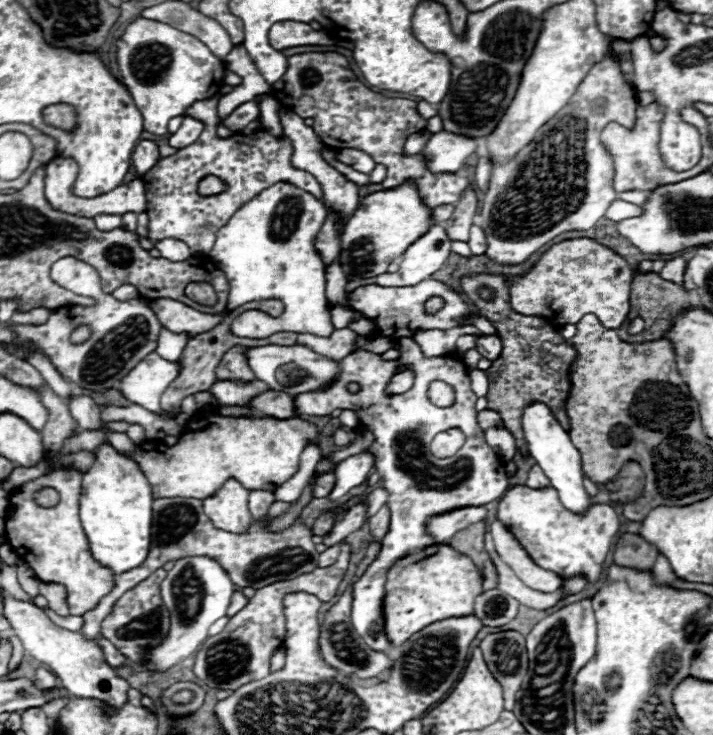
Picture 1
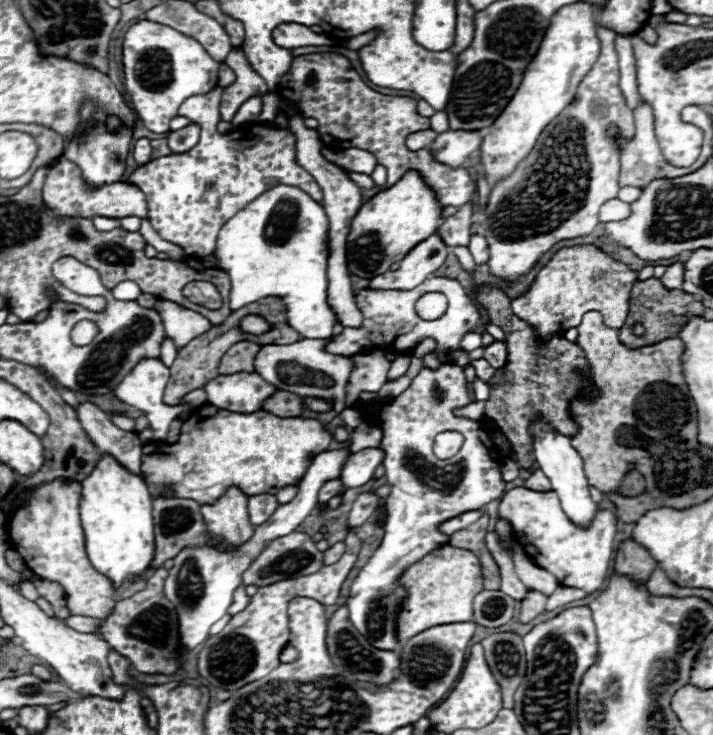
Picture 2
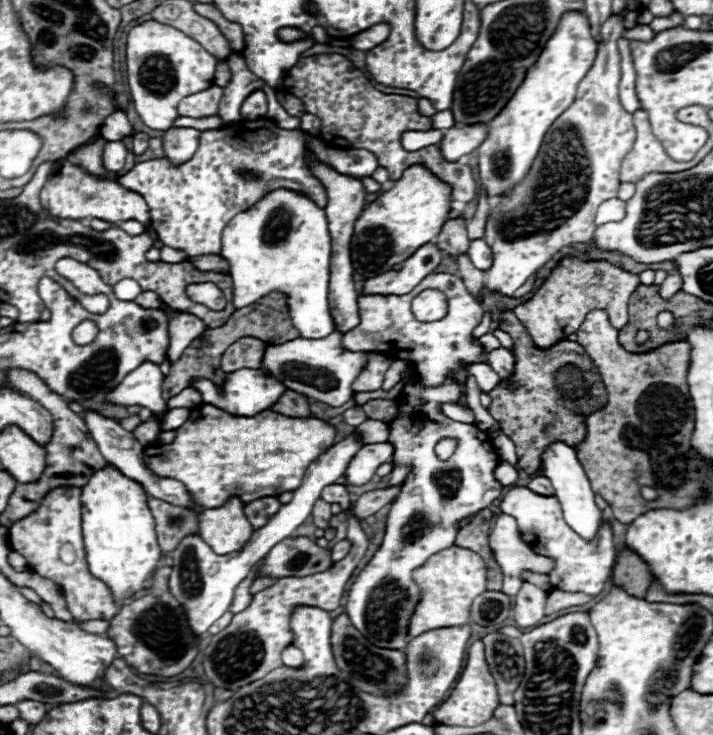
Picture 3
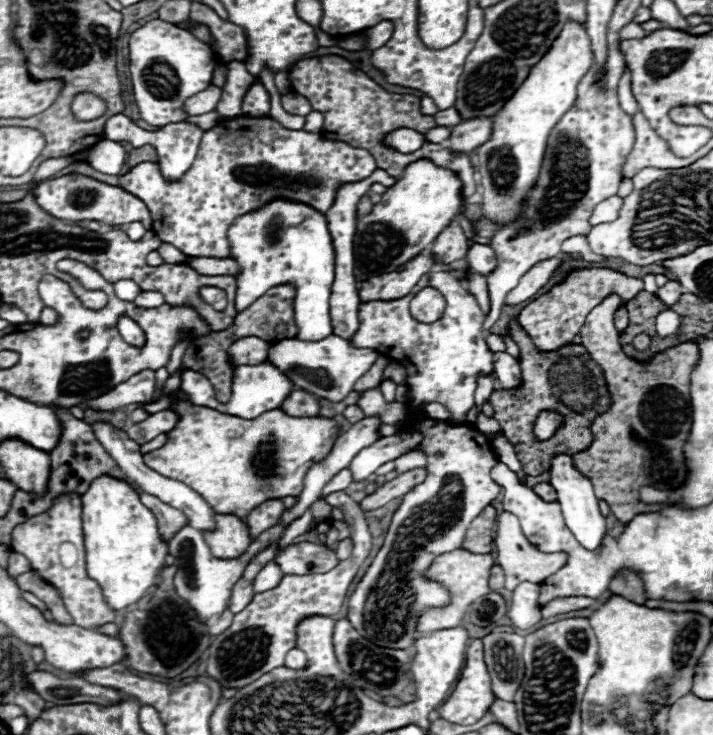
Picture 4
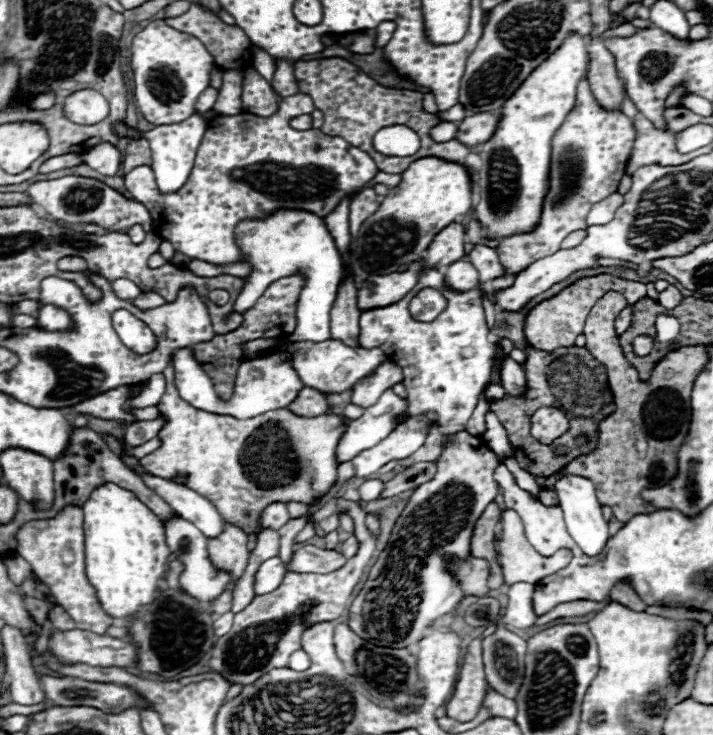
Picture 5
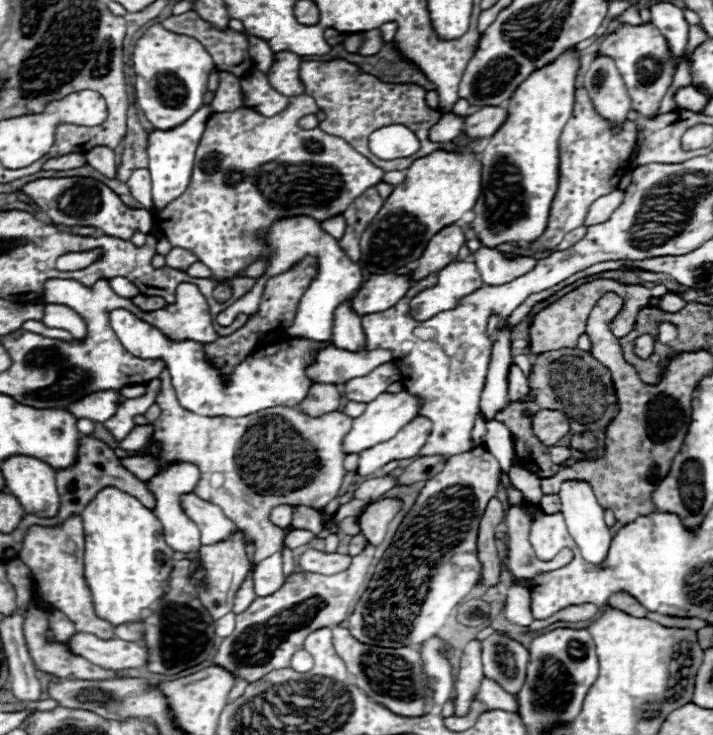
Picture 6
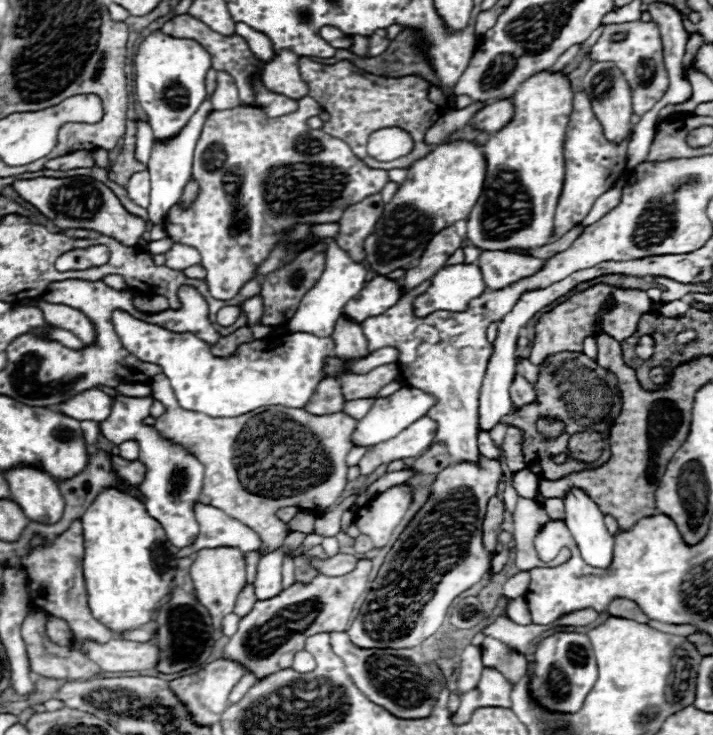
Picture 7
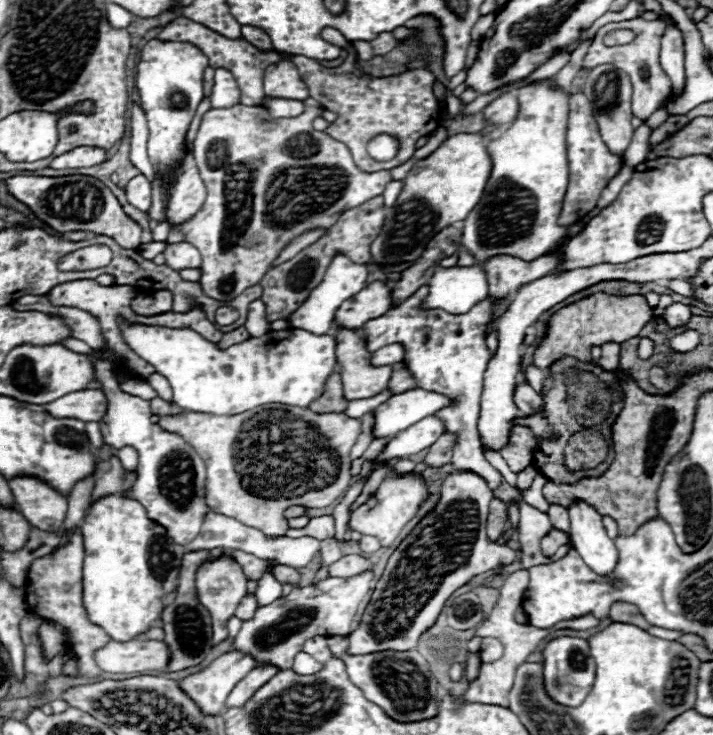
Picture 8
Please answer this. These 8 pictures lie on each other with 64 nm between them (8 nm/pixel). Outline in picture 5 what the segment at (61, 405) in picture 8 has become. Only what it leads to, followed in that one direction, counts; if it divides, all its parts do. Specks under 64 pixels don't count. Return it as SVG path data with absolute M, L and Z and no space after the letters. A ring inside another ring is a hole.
M146 380L133 386L120 386L114 390L106 391L76 404L74 412L84 414L84 416L102 418L102 420L122 420L133 423L136 421L133 414L121 412L121 410L124 403L131 399L130 388L138 388L142 391L148 386L148 382Z

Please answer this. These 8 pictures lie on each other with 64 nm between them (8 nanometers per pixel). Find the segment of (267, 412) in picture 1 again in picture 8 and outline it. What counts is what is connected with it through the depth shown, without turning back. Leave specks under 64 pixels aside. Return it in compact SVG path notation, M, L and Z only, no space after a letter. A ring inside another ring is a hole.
M334 372L326 382L324 394L320 398L316 398L316 402L312 402L312 406L308 406L308 408L316 414L324 414L324 412L344 412L346 406L348 406L348 400L344 398L342 376L338 372Z

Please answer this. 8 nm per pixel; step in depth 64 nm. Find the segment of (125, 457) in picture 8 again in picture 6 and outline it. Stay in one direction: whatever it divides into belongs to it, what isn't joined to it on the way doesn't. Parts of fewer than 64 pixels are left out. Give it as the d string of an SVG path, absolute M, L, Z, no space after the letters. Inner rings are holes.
M146 424L146 426L138 426L132 434L129 434L119 444L119 447L126 450L130 456L134 456L142 446L144 442L148 440L148 436L154 432L154 426L152 424Z

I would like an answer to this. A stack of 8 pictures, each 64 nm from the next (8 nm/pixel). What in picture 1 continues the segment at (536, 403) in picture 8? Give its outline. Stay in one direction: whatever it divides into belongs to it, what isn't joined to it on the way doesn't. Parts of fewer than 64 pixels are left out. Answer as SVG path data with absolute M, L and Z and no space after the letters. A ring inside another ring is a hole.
M478 336L476 342L476 350L490 362L494 362L494 358L500 358L502 354L502 342L498 336Z

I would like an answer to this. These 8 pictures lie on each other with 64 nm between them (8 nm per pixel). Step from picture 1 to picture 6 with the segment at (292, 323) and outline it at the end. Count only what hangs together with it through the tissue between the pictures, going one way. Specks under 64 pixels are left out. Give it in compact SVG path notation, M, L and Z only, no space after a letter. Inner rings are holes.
M296 216L296 218L276 222L268 230L268 250L266 252L270 256L270 264L268 264L266 274L256 278L256 286L248 294L244 294L240 300L236 300L228 310L220 312L216 322L220 326L226 326L226 324L234 322L234 318L238 314L246 314L246 316L256 314L262 292L264 292L264 282L270 276L286 272L290 268L290 264L294 264L300 258L304 258L306 254L310 254L310 256L318 258L318 274L316 274L312 286L308 286L308 290L304 292L304 296L298 304L298 310L296 310L294 323L286 332L291 337L308 336L308 338L314 338L314 340L330 340L332 324L334 324L334 312L342 302L354 298L354 294L360 290L360 286L362 286L362 268L358 264L354 264L344 254L344 250L338 246L336 238L332 238L326 232L320 230L320 222L316 222L314 218L306 218L306 216Z

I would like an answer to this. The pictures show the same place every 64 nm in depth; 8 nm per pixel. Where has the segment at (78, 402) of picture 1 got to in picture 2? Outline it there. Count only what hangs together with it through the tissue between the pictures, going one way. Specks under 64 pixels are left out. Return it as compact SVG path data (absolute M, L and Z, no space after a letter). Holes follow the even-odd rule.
M92 402L80 404L76 414L82 428L88 432L88 436L94 440L96 448L102 454L110 454L128 472L146 478L142 472L142 442L134 432L126 432L114 426L110 416Z

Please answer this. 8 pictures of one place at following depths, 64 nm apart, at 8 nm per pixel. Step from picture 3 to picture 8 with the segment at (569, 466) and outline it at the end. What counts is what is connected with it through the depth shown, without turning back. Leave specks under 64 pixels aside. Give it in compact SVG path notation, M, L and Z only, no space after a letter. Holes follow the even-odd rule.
M578 502L568 508L572 542L580 558L598 576L610 576L618 564L618 550L608 538L602 516L588 504Z

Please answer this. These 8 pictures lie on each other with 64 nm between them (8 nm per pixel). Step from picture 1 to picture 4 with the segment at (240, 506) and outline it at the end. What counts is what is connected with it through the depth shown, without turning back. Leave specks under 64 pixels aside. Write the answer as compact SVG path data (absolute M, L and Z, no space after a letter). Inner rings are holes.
M216 514L216 530L204 532L204 540L216 558L240 558L248 550L250 532L236 516Z

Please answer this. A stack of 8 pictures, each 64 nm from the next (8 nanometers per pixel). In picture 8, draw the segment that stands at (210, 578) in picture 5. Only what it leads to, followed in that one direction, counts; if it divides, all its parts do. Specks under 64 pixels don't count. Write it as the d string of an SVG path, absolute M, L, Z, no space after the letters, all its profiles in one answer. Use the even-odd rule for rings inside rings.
M76 338L64 340L64 346L72 352L86 354L92 358L94 378L96 378L96 382L100 382L102 392L108 398L108 414L104 416L104 422L98 422L104 442L116 450L120 450L124 446L132 446L138 452L138 476L136 476L130 496L146 508L150 520L154 520L166 528L168 536L176 544L184 546L188 542L192 542L202 528L204 514L208 514L208 510L210 510L206 504L204 460L196 454L196 450L192 446L188 446L188 442L184 442L184 438L180 438L180 434L160 430L160 426L156 422L152 422L152 412L150 412L148 400L130 396L124 390L120 390L120 384L116 380L116 364L114 362L96 358L94 350Z

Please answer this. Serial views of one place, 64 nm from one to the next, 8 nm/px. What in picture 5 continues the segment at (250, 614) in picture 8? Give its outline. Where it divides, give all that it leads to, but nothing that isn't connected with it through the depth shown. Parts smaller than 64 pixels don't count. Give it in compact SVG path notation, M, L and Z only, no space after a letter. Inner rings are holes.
M168 366L164 370L166 376L166 392L158 404L160 414L166 418L166 424L160 428L160 442L162 446L154 450L152 454L144 456L138 460L144 472L160 478L172 478L180 472L190 472L188 486L198 492L200 496L208 498L220 514L232 522L234 526L240 526L246 534L256 534L256 548L250 554L250 562L238 580L234 594L232 594L232 612L244 610L252 600L254 600L254 574L258 566L278 554L278 544L280 544L280 534L276 530L264 530L260 528L260 514L264 512L264 506L270 506L272 502L304 502L304 504L318 504L332 484L338 478L338 460L336 460L336 446L346 432L348 424L342 416L338 414L322 414L316 417L302 417L292 414L288 408L286 410L270 410L268 414L260 414L256 418L224 418L216 414L208 414L202 410L196 410L188 406L180 396L176 386L172 384L174 370Z

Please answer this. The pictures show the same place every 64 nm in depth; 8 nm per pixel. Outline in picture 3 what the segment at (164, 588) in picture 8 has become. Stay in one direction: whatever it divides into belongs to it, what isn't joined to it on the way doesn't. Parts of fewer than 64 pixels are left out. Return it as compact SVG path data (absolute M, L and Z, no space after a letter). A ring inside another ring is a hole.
M108 466L94 474L82 488L82 532L90 572L100 578L120 604L146 588L158 568L162 550L158 546L154 516L146 504L142 486L116 468Z

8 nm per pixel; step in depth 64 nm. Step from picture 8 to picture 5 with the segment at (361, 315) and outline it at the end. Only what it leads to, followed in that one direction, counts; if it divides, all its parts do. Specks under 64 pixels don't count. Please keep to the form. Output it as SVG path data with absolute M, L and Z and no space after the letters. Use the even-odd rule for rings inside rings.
M412 262L410 268L402 274L384 274L384 276L370 276L362 288L358 290L358 308L372 310L380 306L390 306L402 300L418 282L422 272L422 264Z

